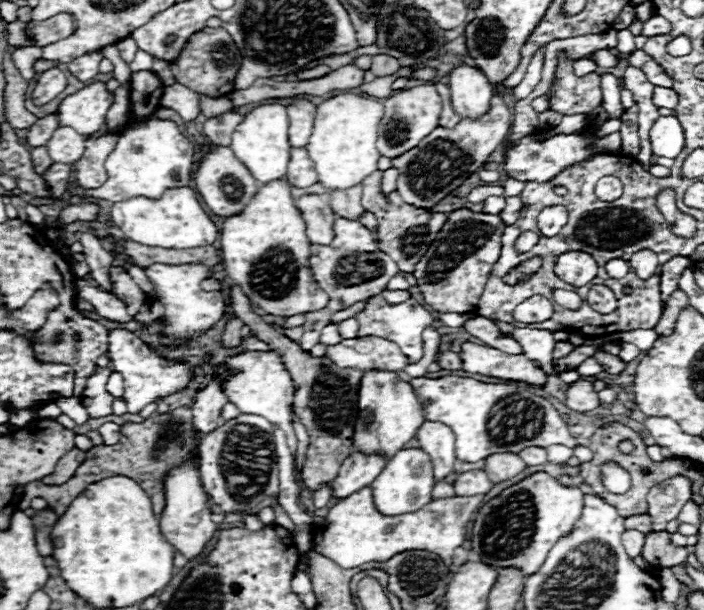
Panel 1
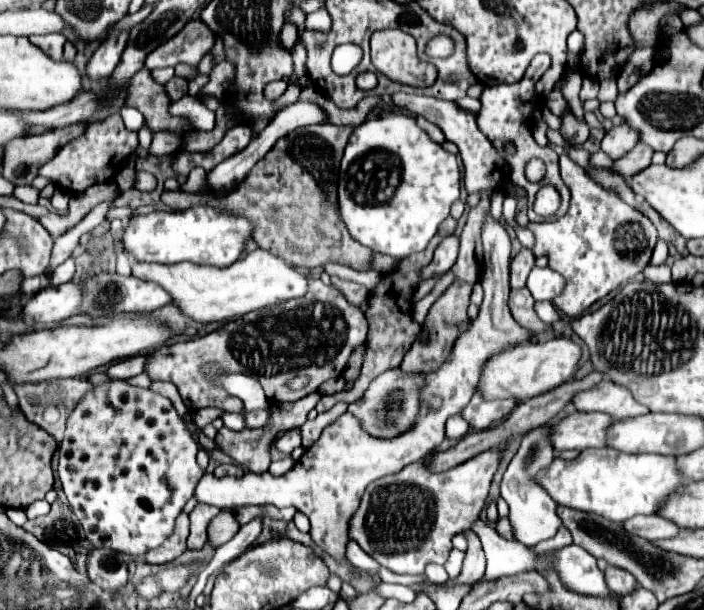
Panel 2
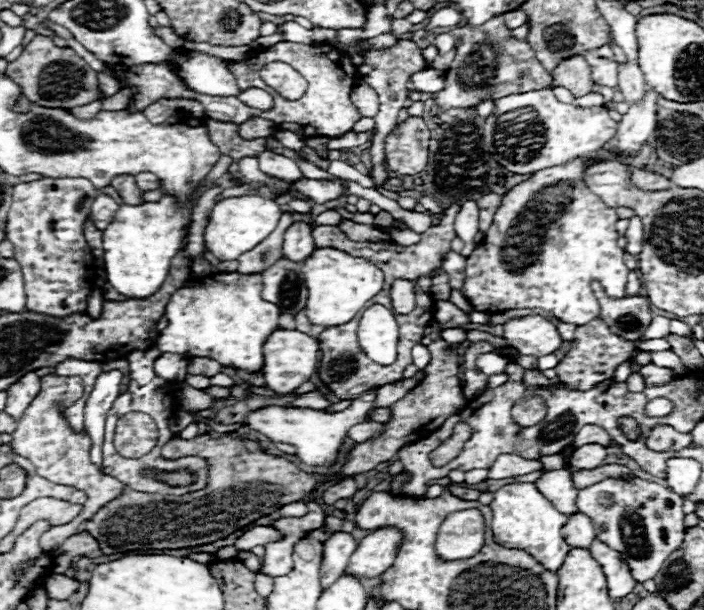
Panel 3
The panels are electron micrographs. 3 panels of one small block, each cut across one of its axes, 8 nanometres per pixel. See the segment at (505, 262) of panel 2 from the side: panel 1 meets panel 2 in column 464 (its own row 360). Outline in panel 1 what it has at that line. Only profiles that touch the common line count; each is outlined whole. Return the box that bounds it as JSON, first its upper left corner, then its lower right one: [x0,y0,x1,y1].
[326,336,408,372]

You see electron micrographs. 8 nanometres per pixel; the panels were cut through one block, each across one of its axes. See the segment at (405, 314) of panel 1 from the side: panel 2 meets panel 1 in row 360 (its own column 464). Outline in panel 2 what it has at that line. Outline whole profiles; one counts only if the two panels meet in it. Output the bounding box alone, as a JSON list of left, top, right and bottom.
[462,394,518,430]

